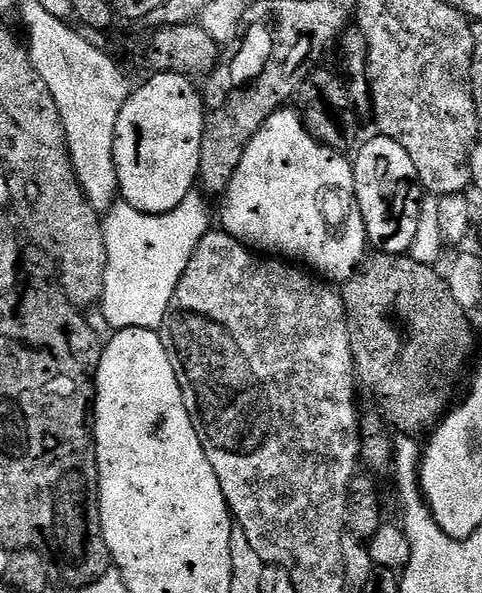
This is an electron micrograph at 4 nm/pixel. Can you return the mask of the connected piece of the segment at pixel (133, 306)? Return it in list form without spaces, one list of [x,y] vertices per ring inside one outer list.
[[[194,189],[178,207],[162,215],[145,215],[124,201],[104,212],[107,265],[99,310],[114,332],[132,327],[148,331],[160,328],[199,241],[211,230],[204,198]]]

